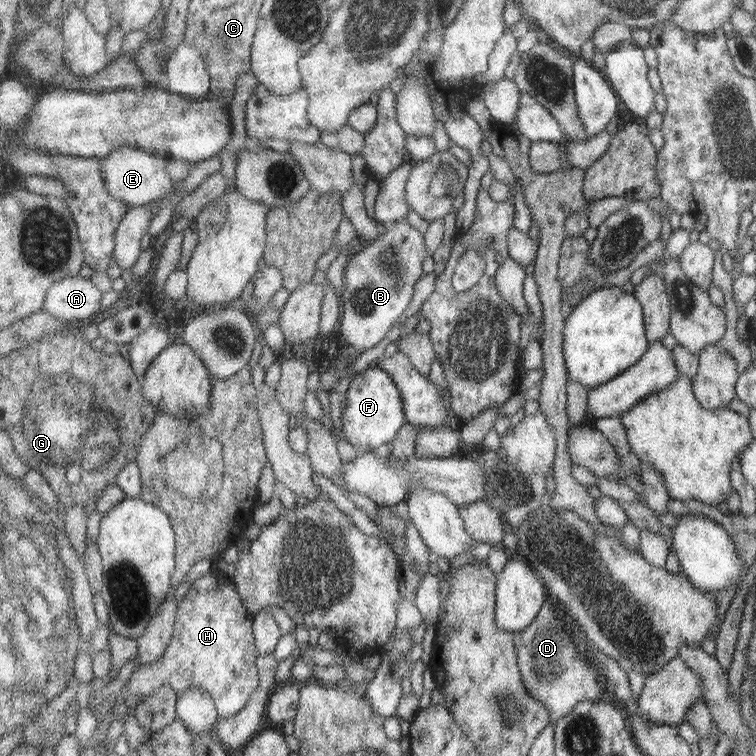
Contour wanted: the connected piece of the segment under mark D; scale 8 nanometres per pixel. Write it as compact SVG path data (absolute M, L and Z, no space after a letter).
M545 602L532 625L515 633L515 640L525 686L533 698L549 710L553 723L557 724L581 702L599 702L605 698L607 686L602 675L589 658L579 654L573 644L573 634L569 634L569 626L563 626L561 614L557 614L553 602Z

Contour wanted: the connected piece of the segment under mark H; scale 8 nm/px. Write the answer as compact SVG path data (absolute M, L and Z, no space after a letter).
M205 574L195 580L187 594L179 600L173 640L164 657L150 665L140 665L135 668L125 690L127 694L137 694L137 696L141 694L145 697L153 689L163 685L171 685L177 690L177 694L187 693L193 687L203 687L203 690L213 695L219 716L233 717L247 706L251 695L259 688L261 678L257 672L257 660L255 660L258 654L254 618L251 619L251 613L245 606L236 583L229 577L215 578L215 576Z

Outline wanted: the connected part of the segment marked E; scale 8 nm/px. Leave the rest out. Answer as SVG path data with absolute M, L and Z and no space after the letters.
M141 147L119 148L101 161L103 161L103 177L108 186L109 195L129 203L131 207L157 203L177 186L175 180L171 180L171 176L167 174L169 158L153 155Z

